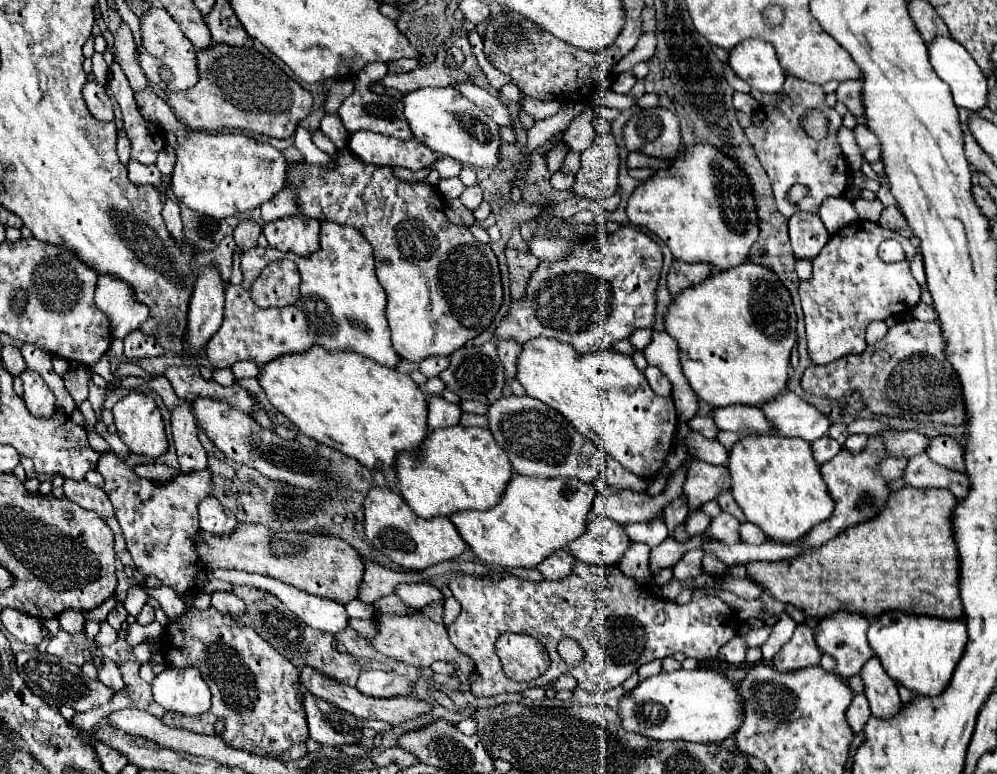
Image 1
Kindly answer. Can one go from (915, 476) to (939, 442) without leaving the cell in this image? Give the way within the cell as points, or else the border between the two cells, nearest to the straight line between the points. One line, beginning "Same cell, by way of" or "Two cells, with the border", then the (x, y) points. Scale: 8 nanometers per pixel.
Two cells, with the border (926, 452), (936, 463), (938, 463), (938, 465), (942, 465), (942, 467), (947, 467), (948, 469), (951, 469), (955, 472), (965, 472)

